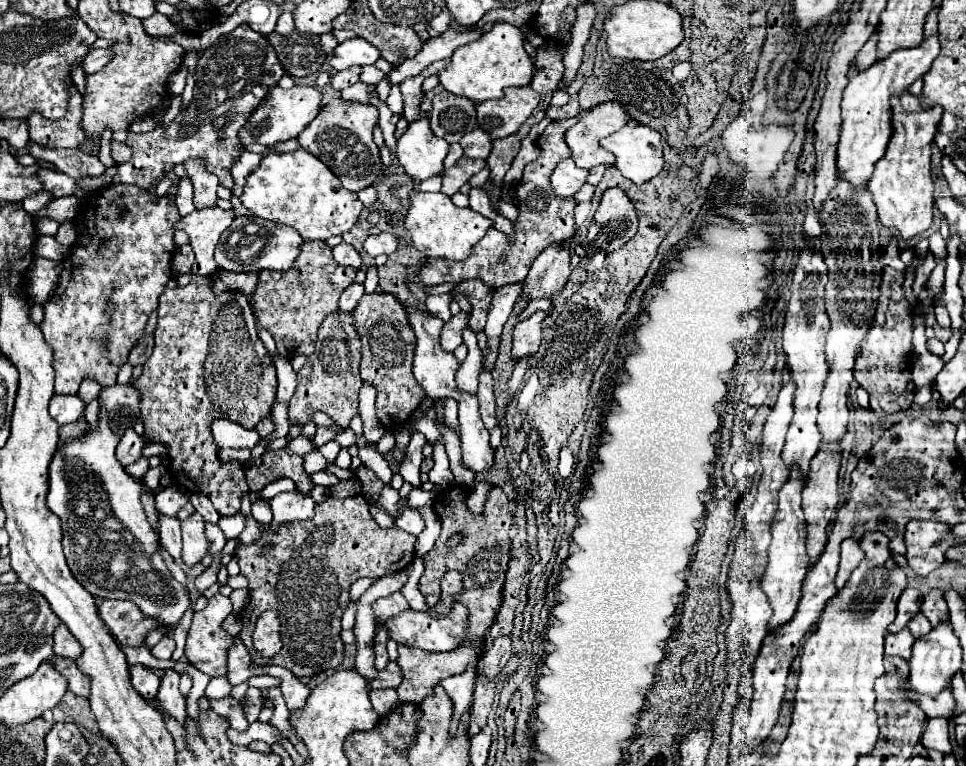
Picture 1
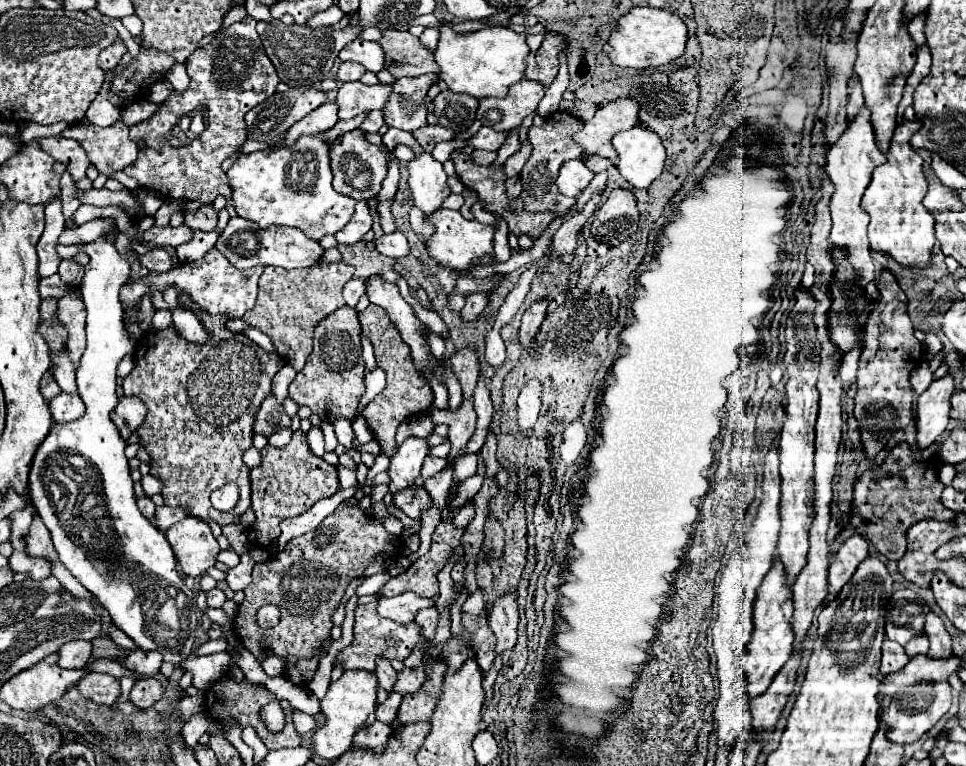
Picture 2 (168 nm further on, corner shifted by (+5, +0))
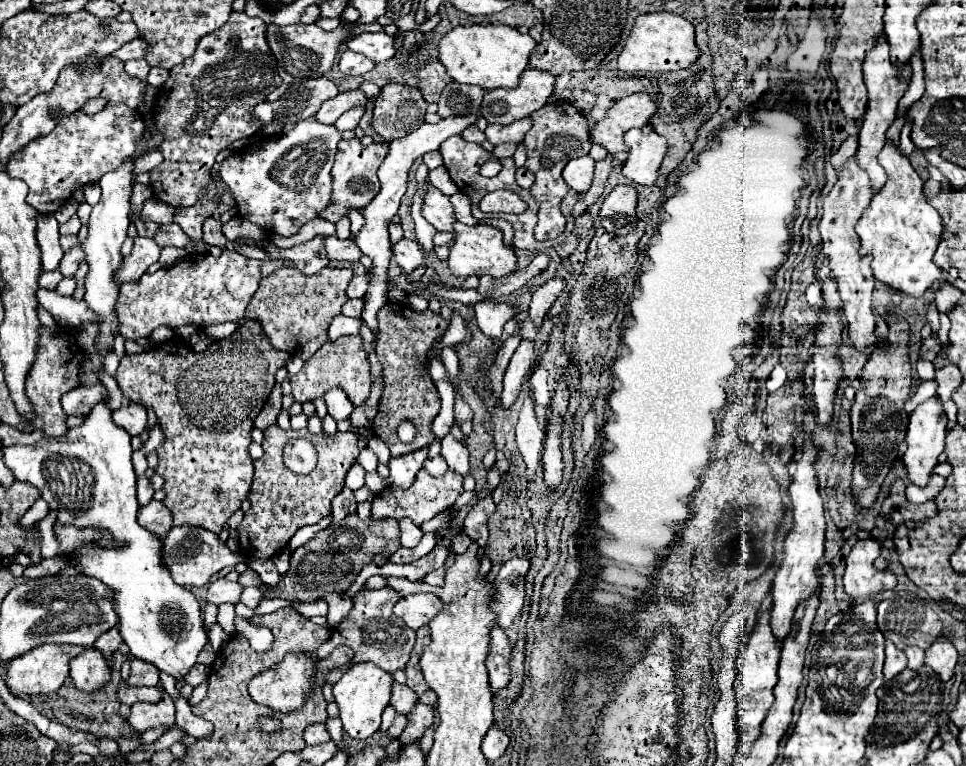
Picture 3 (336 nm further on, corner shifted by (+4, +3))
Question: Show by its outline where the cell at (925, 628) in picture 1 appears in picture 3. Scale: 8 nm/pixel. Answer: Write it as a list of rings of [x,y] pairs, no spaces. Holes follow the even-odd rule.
[[[911,646],[911,648],[905,650],[905,654],[907,654],[907,660],[909,660],[907,668],[911,668],[911,670],[919,670],[919,668],[925,664],[925,662],[923,662],[923,658],[925,658],[925,652],[923,652],[923,650]]]

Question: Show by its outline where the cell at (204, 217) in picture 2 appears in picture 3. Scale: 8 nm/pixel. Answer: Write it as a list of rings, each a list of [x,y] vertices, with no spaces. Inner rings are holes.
[[[207,218],[205,224],[203,224],[203,242],[205,244],[211,244],[211,246],[217,246],[217,248],[227,248],[227,238],[223,236],[221,232],[221,220],[215,220],[215,218]]]

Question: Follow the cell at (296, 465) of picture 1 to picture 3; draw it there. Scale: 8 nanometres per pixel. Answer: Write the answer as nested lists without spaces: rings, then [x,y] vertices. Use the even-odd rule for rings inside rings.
[[[269,426],[263,430],[263,450],[265,454],[255,460],[255,474],[253,484],[247,494],[247,500],[251,508],[245,512],[245,518],[241,520],[237,532],[239,532],[239,544],[241,554],[247,558],[273,558],[285,544],[293,538],[293,534],[309,524],[317,524],[321,518],[331,514],[331,500],[343,490],[345,474],[355,464],[359,456],[357,448],[357,436],[347,432],[335,432],[335,438],[321,432],[311,434],[307,428],[303,430],[281,430],[279,426]],[[293,438],[307,438],[315,442],[319,460],[317,468],[309,476],[295,476],[291,474],[283,464],[283,446]]]

